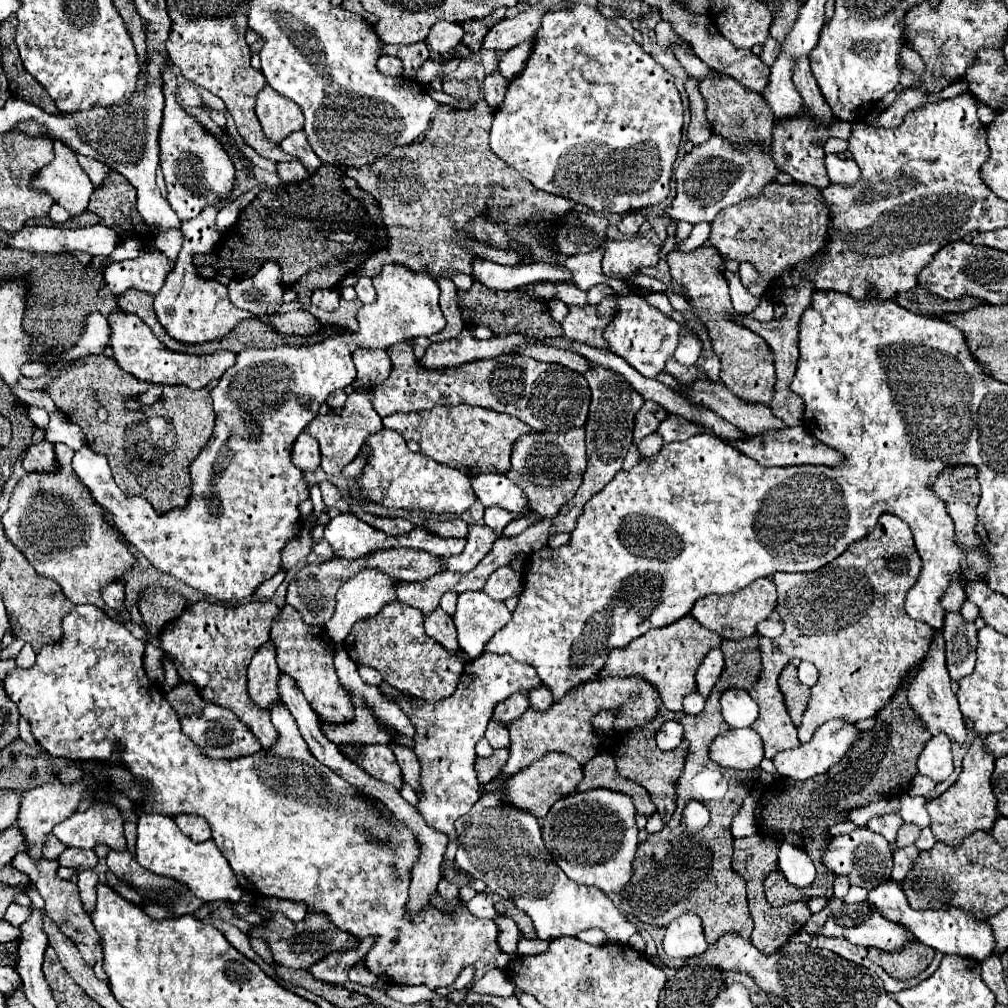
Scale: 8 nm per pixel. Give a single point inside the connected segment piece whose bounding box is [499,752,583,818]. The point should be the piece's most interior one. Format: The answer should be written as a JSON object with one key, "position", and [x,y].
{"position":[536,789]}

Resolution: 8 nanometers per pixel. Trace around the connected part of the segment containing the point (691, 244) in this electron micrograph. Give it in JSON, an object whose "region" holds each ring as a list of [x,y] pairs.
{"region":[[[701,222],[694,225],[690,236],[675,248],[683,252],[695,250],[708,240],[710,230],[711,223]]]}

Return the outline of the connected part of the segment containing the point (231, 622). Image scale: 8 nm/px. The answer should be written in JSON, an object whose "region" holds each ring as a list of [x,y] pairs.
{"region":[[[199,600],[185,608],[185,612],[169,622],[161,634],[161,650],[175,664],[181,682],[189,682],[197,688],[203,700],[229,708],[269,750],[277,740],[277,730],[267,718],[267,712],[259,710],[247,696],[247,664],[253,654],[267,644],[271,622],[279,616],[281,608],[273,602],[247,602],[239,606],[221,606],[217,602]]]}

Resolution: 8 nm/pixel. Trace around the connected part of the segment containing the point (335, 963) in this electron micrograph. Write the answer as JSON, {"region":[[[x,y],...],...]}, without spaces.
{"region":[[[369,936],[364,938],[357,944],[357,948],[353,950],[343,950],[343,952],[333,952],[333,954],[327,954],[325,958],[321,958],[319,962],[315,962],[309,972],[317,978],[317,980],[323,980],[327,984],[345,984],[347,982],[347,974],[349,970],[361,962],[363,957],[366,957],[368,951],[373,947],[375,938]]]}

